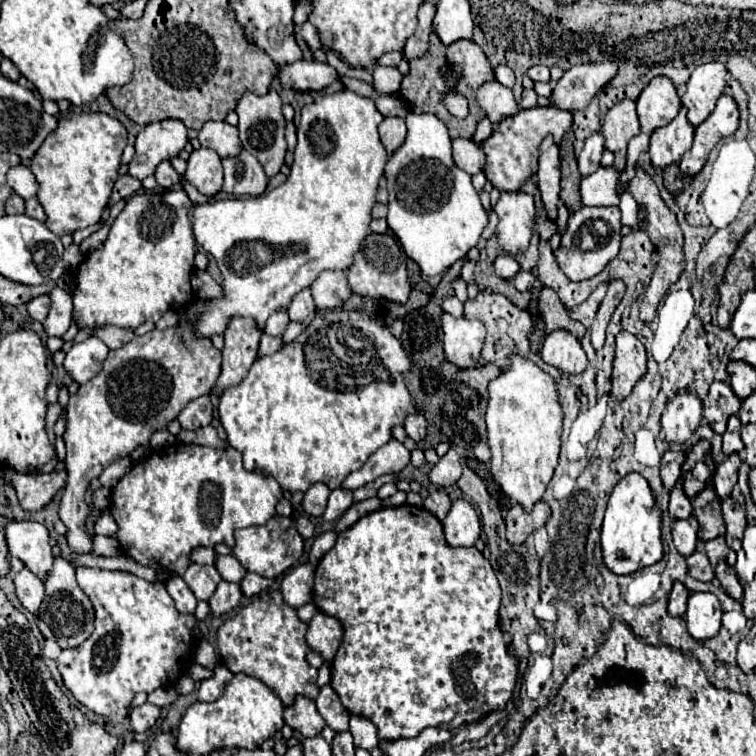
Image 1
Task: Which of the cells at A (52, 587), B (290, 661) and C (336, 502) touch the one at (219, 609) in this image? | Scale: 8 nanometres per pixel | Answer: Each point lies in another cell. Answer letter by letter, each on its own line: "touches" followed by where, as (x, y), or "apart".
A: apart
B: touches (231, 613)
C: apart

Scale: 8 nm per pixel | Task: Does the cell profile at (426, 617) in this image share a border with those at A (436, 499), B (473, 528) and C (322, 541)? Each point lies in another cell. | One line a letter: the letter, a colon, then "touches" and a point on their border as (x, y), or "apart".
A: touches (430, 512)
B: touches (450, 544)
C: touches (327, 551)

